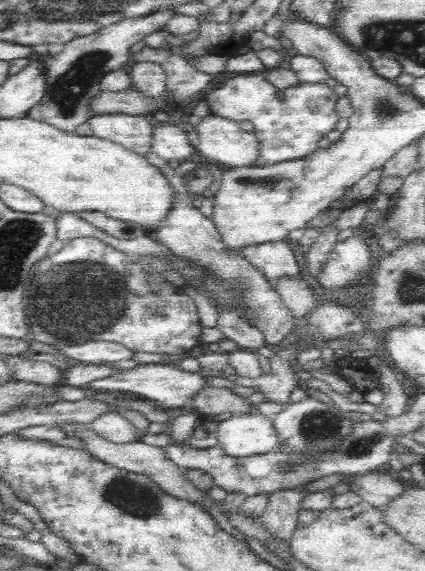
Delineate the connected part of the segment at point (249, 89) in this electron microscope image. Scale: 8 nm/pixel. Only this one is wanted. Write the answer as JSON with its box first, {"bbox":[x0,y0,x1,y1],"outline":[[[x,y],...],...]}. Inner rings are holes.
{"bbox":[205,73,339,167],"outline":[[[263,73],[237,74],[236,77],[229,78],[224,85],[216,88],[209,95],[205,96],[205,101],[210,106],[211,113],[219,115],[224,119],[232,121],[250,121],[254,126],[254,136],[258,140],[258,157],[252,165],[256,167],[274,165],[280,161],[290,161],[306,157],[318,148],[318,141],[325,137],[328,131],[335,129],[339,117],[336,114],[335,106],[339,95],[334,93],[324,82],[302,83],[288,89],[276,89]]]}

